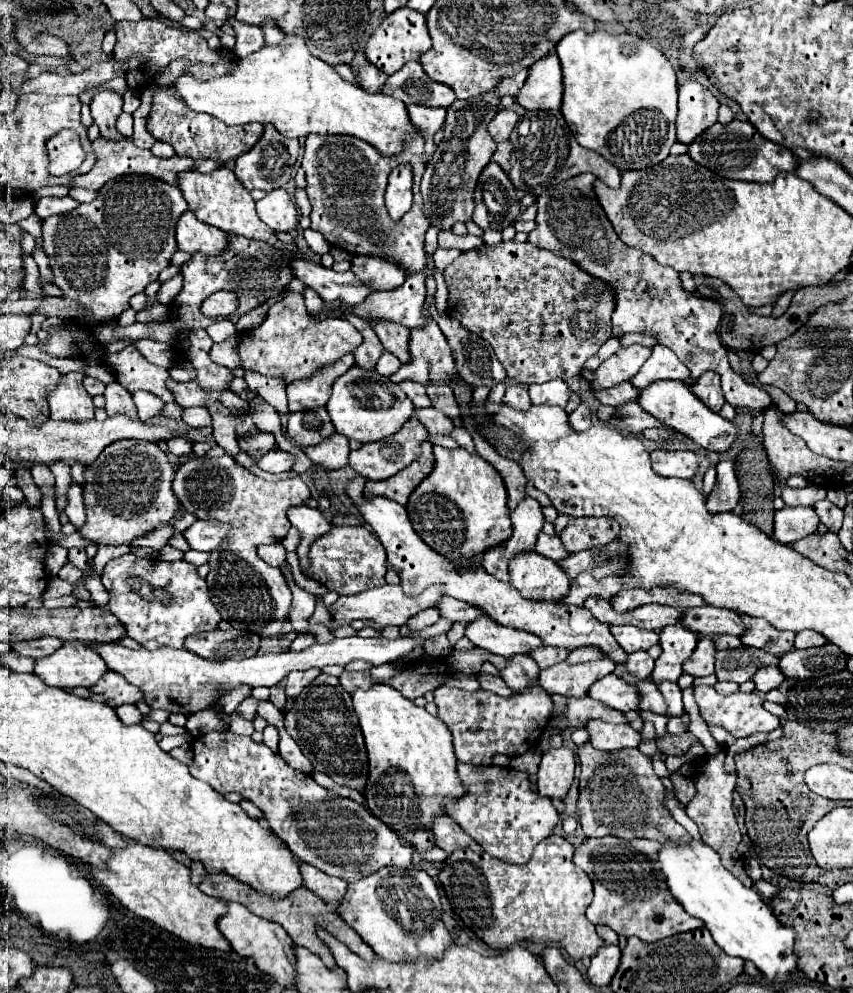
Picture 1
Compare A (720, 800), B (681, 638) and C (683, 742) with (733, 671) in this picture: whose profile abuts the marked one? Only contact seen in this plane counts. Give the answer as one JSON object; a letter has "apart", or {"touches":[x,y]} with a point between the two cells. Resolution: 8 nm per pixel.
{"A":"apart","B":"apart","C":"apart"}

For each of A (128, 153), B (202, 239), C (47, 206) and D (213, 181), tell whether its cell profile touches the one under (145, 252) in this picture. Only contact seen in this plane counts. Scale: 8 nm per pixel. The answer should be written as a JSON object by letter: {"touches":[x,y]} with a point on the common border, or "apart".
{"A":{"touches":[139,175]},"B":{"touches":[175,228]},"C":{"touches":[61,213]},"D":{"touches":[183,195]}}

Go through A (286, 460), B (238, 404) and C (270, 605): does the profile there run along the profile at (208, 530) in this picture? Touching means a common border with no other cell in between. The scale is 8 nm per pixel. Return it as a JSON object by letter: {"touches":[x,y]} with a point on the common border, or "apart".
{"A":"apart","B":"apart","C":{"touches":[218,521]}}

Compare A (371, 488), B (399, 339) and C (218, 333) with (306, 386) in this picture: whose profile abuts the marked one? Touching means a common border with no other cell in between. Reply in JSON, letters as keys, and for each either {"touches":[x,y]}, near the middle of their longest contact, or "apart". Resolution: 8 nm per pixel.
{"A":"apart","B":"apart","C":"apart"}

